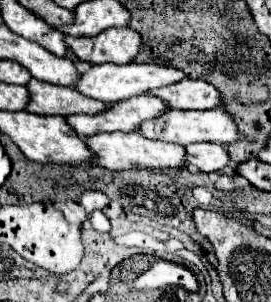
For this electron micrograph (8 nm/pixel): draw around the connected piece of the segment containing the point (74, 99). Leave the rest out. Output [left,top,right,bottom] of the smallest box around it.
[27,80,109,116]

